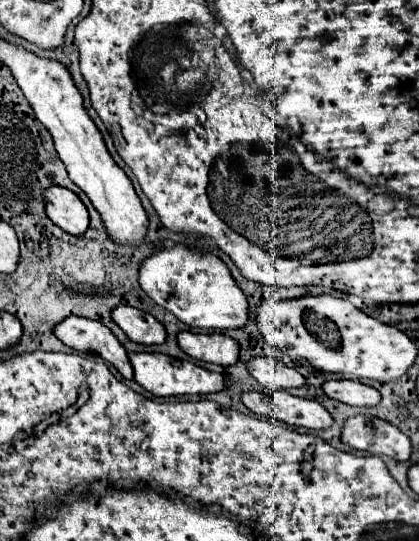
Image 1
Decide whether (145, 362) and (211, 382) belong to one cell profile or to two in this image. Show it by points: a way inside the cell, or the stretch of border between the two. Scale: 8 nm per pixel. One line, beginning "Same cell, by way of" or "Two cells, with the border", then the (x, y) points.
Same cell, by way of (182, 387)

